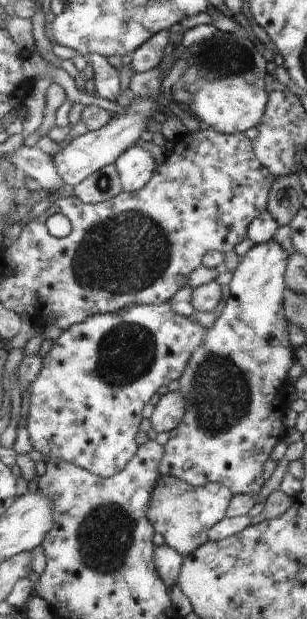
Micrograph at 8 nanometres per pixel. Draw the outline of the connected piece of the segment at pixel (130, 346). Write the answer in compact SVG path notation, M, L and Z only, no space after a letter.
M165 302L157 305L135 304L126 307L123 310L115 311L115 313L97 314L87 319L86 322L73 326L70 330L62 332L44 359L44 369L39 374L37 381L32 385L31 395L29 395L28 405L30 414L28 428L30 429L31 439L34 443L35 450L40 451L47 457L65 458L75 465L87 468L87 471L93 472L95 475L103 476L105 479L112 478L114 475L121 473L127 464L138 454L141 447L137 443L137 435L141 432L141 423L145 419L145 407L153 401L153 397L159 393L159 389L163 389L165 385L169 385L175 379L180 380L189 367L189 361L204 343L208 336L209 328L203 327L191 316L187 317L175 311L171 302Z

